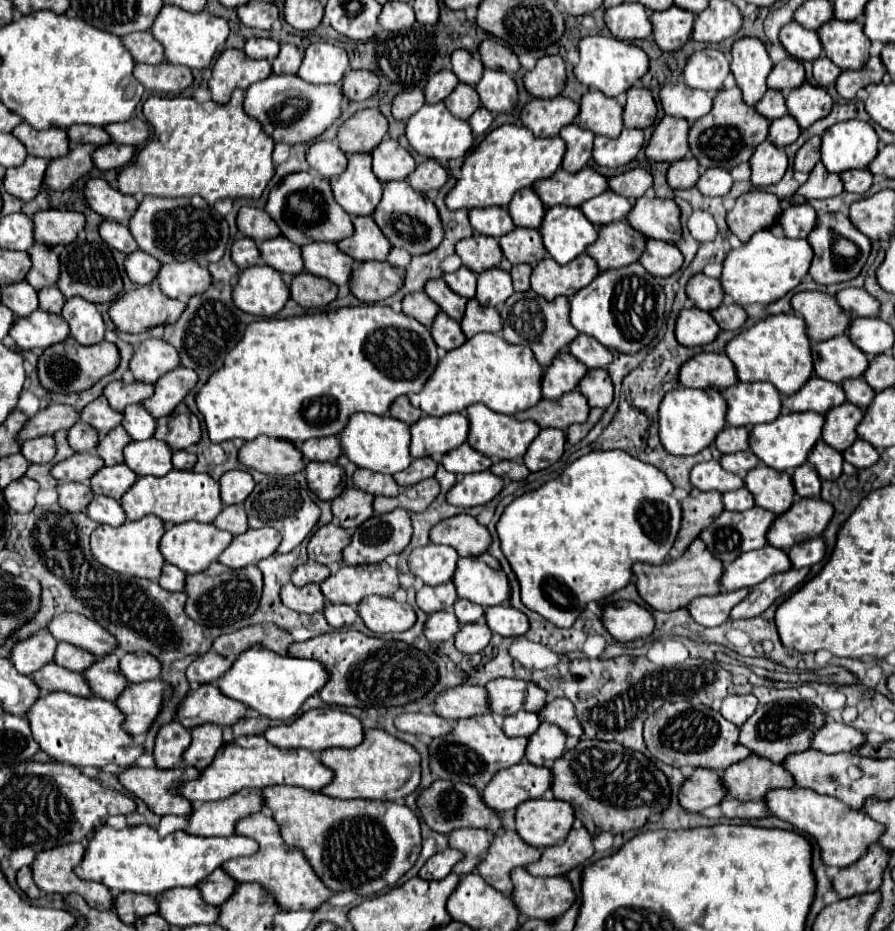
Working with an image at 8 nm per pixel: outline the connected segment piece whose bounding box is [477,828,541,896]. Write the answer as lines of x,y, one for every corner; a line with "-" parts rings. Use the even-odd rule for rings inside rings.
501,828
493,834
493,840
487,850
487,858
483,858
477,866
481,878
491,884
495,890
503,892
505,896
511,894
511,880
509,872
517,866
527,866
539,860
541,852
529,844
525,844
515,830

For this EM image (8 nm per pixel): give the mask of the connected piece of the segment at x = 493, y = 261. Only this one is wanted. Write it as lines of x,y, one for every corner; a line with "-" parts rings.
473,234
469,240
457,242
455,250
461,256
463,264
469,266
469,270
473,270
475,274
497,268
503,258
499,242
495,238
483,236
483,234

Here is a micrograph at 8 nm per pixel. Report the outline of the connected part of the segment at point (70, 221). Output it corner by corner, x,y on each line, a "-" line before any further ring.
43,210
33,216
35,240
45,246
71,244
85,228
85,216
69,210

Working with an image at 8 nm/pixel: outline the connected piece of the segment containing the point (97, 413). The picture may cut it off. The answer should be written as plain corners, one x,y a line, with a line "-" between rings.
99,396
97,400
93,400
91,404
87,404
81,410
81,420
89,426
93,426
99,436
103,438
107,432
111,432
115,426
119,426
123,422
123,414
121,412
113,412
113,408
109,408
109,402

